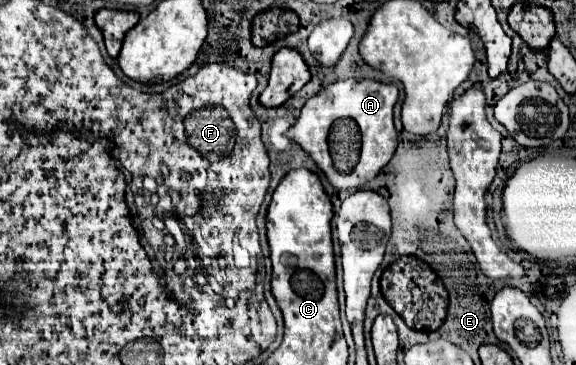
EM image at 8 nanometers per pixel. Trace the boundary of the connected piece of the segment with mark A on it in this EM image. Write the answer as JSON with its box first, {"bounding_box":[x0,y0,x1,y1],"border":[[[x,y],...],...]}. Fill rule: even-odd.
{"bounding_box":[288,77,398,189],"border":[[[356,77],[336,81],[328,87],[324,87],[320,93],[316,93],[314,97],[310,97],[304,103],[296,125],[290,127],[290,131],[288,131],[288,137],[294,139],[314,159],[314,163],[324,171],[324,175],[332,187],[356,189],[356,187],[362,187],[364,183],[368,183],[370,179],[374,179],[380,173],[380,169],[392,159],[392,155],[396,151],[398,135],[396,135],[396,129],[392,123],[392,109],[396,105],[396,101],[398,101],[398,89],[394,85],[378,83],[372,79],[356,79]],[[342,117],[354,119],[362,133],[360,161],[350,173],[338,173],[334,169],[330,153],[328,153],[330,125]]]}

